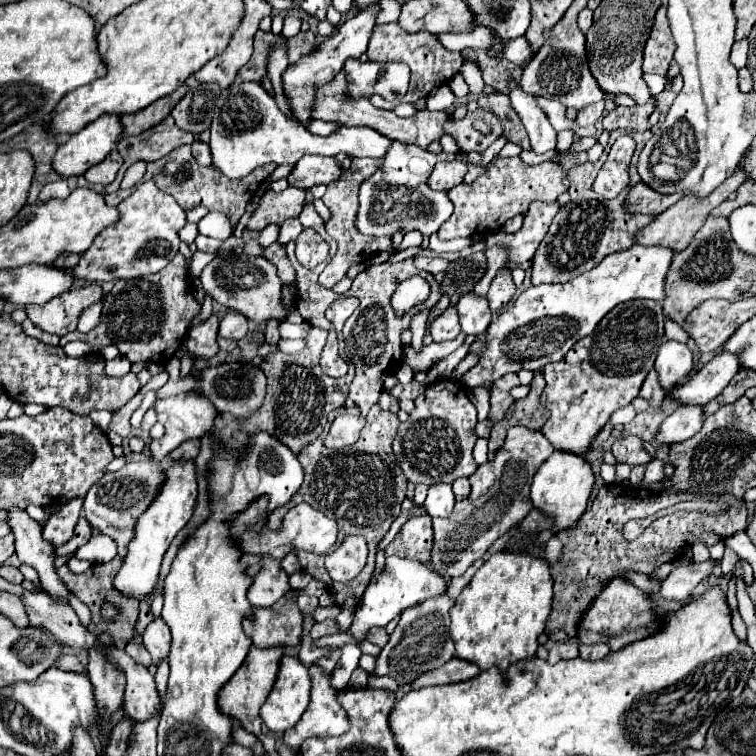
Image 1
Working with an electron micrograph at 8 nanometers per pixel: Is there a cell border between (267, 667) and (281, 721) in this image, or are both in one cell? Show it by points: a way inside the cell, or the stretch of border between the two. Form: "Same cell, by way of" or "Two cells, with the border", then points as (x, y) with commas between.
Two cells, with the border (263, 723), (259, 711), (261, 705), (265, 703), (270, 690), (273, 688), (279, 661), (281, 661), (281, 657), (284, 654)

